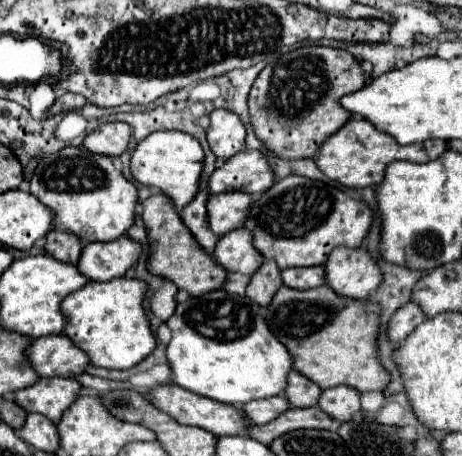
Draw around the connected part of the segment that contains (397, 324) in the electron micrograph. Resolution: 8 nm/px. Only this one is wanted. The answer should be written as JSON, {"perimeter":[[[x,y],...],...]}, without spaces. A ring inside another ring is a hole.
{"perimeter":[[[408,302],[406,306],[402,306],[390,320],[388,326],[388,336],[394,342],[404,342],[406,336],[418,326],[422,324],[426,318],[426,314],[422,314],[422,308],[414,302]]]}

